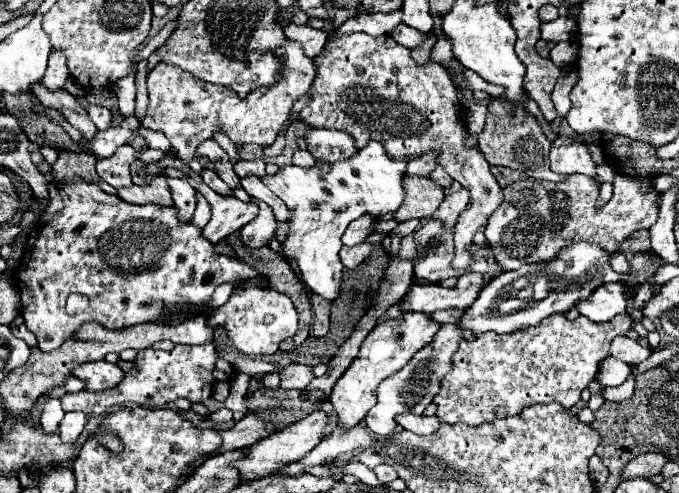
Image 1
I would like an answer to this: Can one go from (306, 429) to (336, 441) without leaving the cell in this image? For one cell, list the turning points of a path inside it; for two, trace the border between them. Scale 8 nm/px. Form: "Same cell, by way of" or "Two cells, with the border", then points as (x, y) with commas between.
Two cells, with the border (269, 476), (271, 472), (305, 458), (316, 445), (320, 444), (324, 437)

